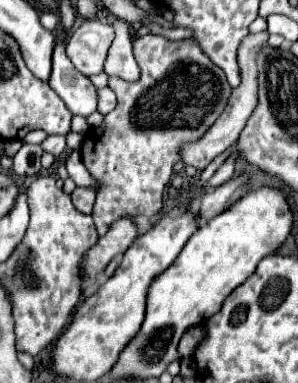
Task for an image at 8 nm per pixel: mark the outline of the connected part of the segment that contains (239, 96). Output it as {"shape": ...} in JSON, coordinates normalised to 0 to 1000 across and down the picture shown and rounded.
{"shape":[[[879,81],[879,86],[832,86],[832,97],[805,112],[799,128],[799,175],[805,175],[805,222],[792,232],[779,232],[779,248],[765,258],[765,274],[752,285],[752,295],[725,311],[725,321],[698,337],[698,347],[658,368],[658,373],[631,373],[611,384],[611,420],[624,431],[658,436],[664,446],[678,446],[725,405],[738,405],[745,394],[758,394],[812,347],[832,305],[852,295],[859,274],[866,274],[866,170],[859,170],[859,149],[872,138],[872,128],[899,112],[906,86]]]}

